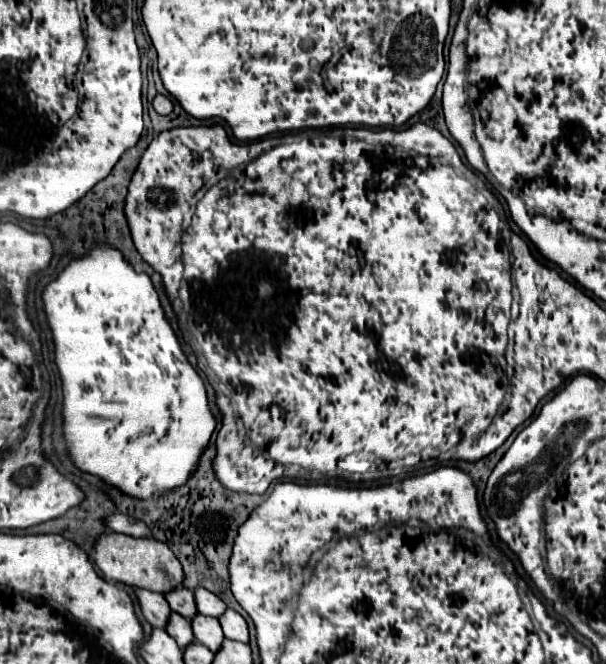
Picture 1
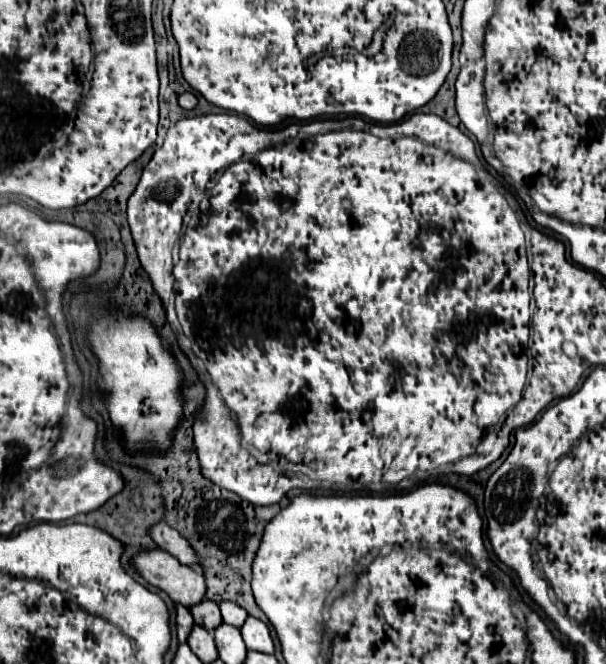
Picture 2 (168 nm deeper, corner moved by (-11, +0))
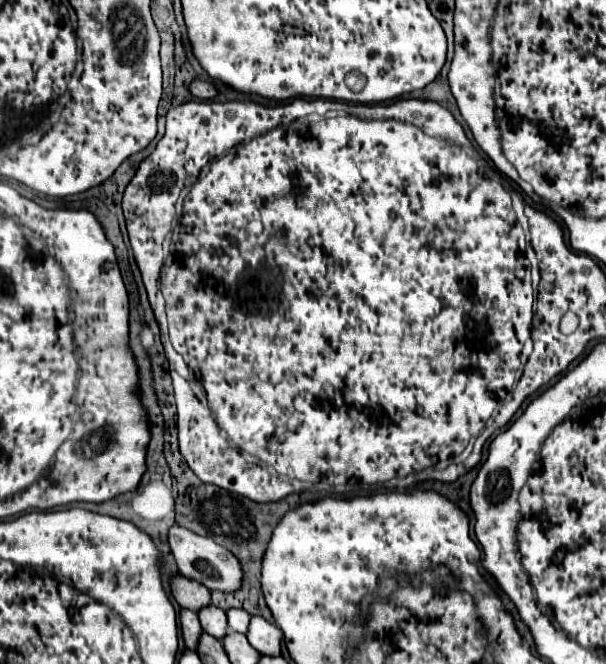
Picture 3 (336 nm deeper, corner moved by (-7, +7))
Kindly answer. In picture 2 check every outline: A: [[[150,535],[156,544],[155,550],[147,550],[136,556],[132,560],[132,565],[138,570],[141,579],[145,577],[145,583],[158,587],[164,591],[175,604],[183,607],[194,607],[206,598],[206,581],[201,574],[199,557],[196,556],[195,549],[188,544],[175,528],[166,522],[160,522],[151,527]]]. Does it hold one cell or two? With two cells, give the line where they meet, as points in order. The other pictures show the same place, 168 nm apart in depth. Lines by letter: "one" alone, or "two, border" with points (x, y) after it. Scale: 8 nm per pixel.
A: two, border (157, 547), (166, 550), (183, 564), (200, 572)

